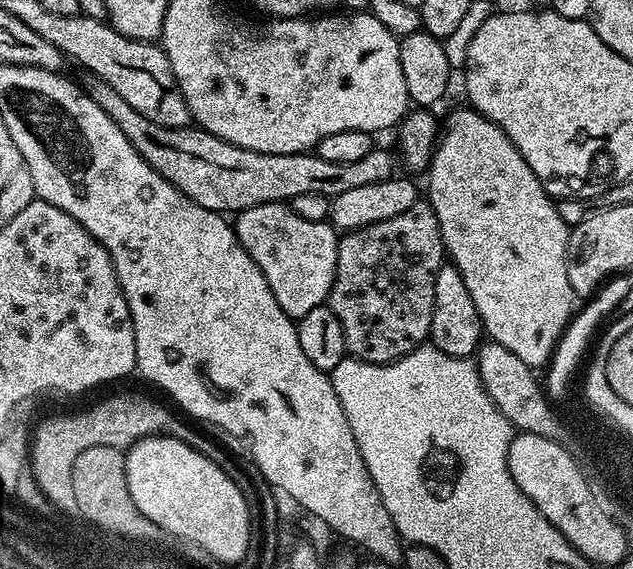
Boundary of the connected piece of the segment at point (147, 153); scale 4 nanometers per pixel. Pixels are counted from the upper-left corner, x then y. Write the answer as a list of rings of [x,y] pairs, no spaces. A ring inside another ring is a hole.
[[[97,79],[91,80],[91,82],[91,85],[88,86],[90,98],[113,119],[116,127],[120,127],[120,131],[124,131],[124,135],[128,135],[132,147],[136,147],[136,151],[140,151],[144,160],[160,176],[168,179],[168,183],[175,185],[185,197],[200,203],[200,207],[208,207],[223,215],[237,215],[243,209],[256,207],[260,203],[272,203],[273,201],[288,203],[296,195],[315,193],[333,199],[336,195],[340,195],[352,187],[364,187],[364,183],[387,181],[396,173],[396,169],[394,169],[394,161],[396,165],[395,154],[391,150],[390,154],[382,147],[375,147],[371,153],[364,155],[364,159],[359,159],[356,163],[328,163],[328,159],[320,159],[317,152],[314,151],[272,155],[271,153],[248,151],[244,147],[236,147],[232,143],[197,127],[173,129],[172,127],[157,125],[144,119],[144,115],[140,115],[140,111],[136,111],[136,107],[131,107],[126,100],[120,99],[120,95],[116,91],[112,91],[112,87],[108,87],[108,83]]]

